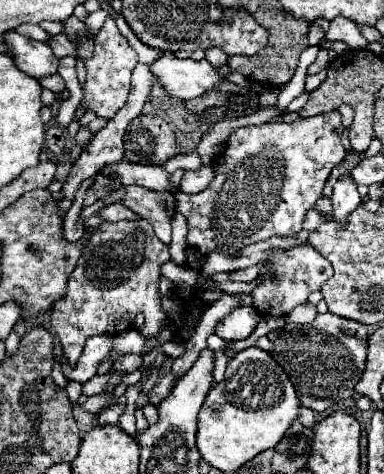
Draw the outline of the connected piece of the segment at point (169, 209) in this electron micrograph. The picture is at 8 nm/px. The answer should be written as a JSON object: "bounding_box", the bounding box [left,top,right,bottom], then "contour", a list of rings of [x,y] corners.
{"bounding_box":[121,185,175,243],"contour":[[[121,185],[123,205],[139,217],[151,221],[155,235],[163,243],[171,243],[171,217],[175,213],[175,195],[159,193],[139,185]]]}

